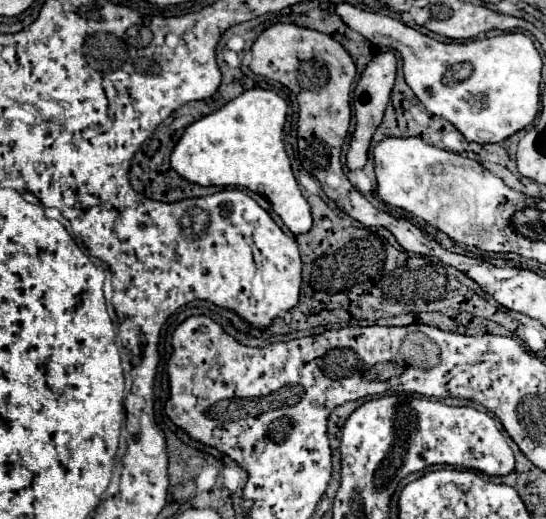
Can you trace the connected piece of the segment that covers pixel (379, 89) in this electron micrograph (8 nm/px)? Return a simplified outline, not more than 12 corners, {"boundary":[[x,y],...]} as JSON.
{"boundary":[[374,57],[354,89],[348,169],[362,169],[396,77],[396,57]]}

